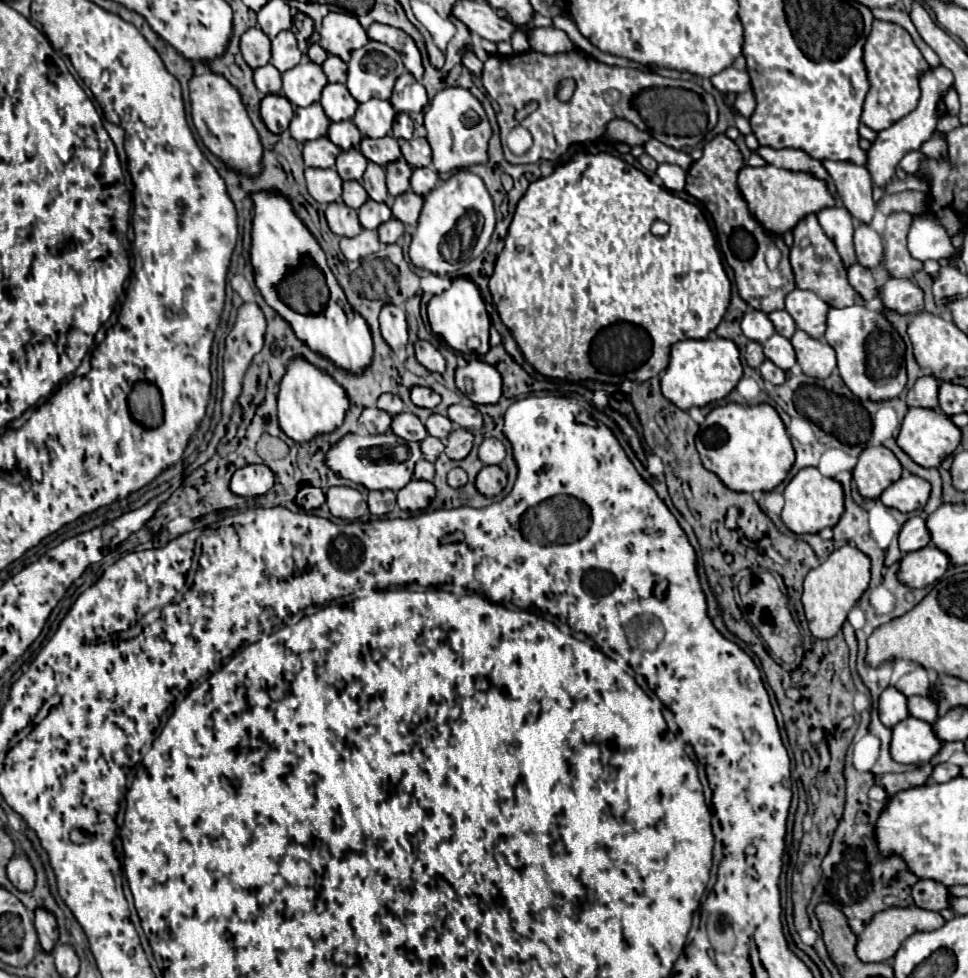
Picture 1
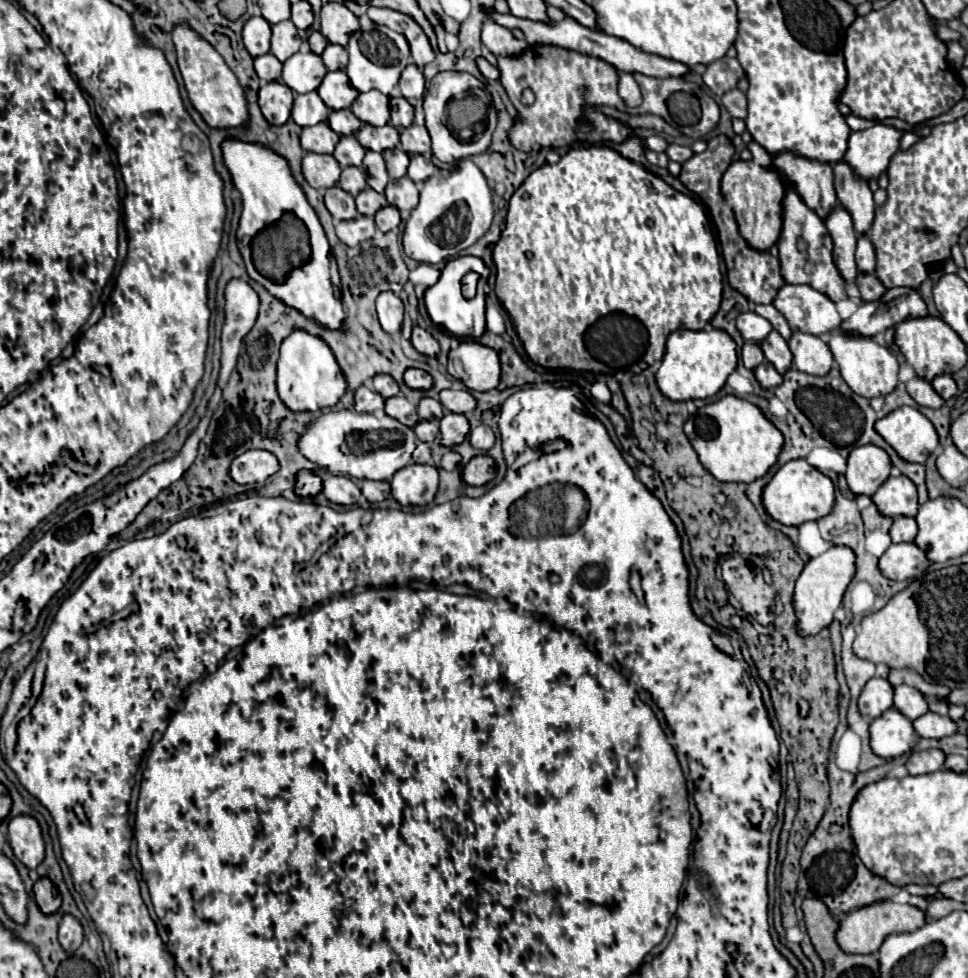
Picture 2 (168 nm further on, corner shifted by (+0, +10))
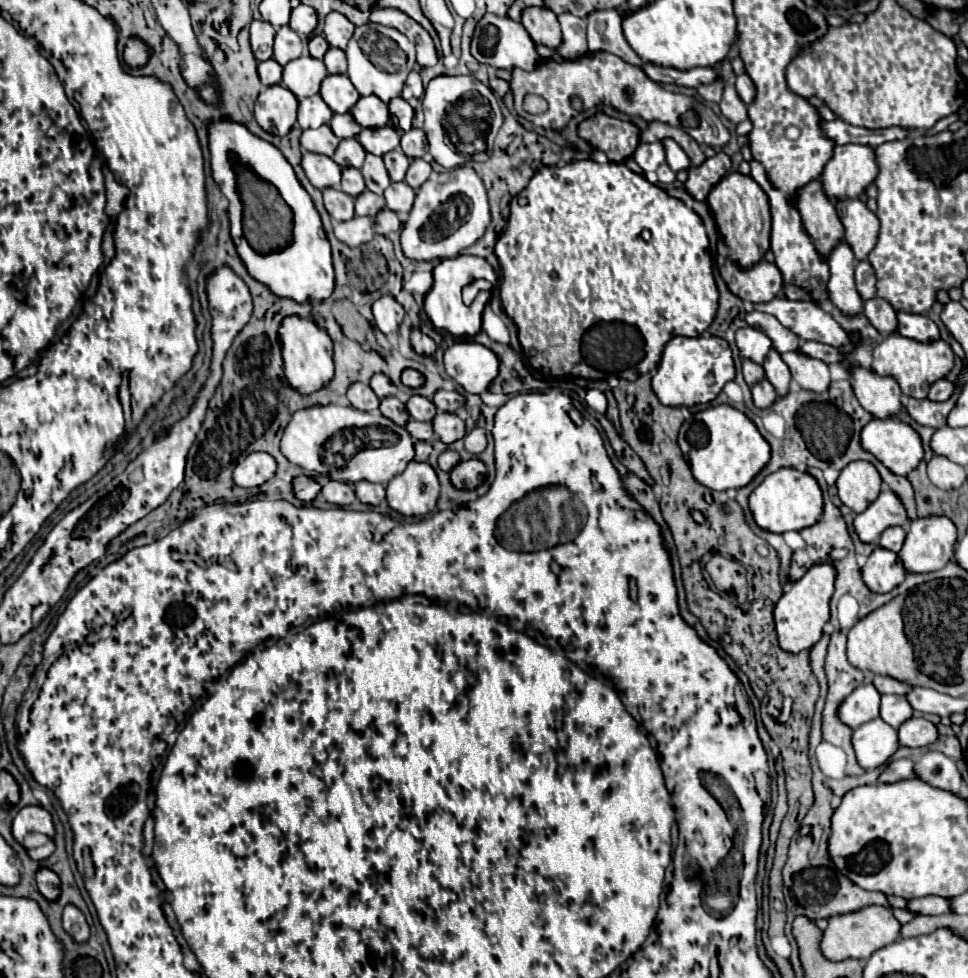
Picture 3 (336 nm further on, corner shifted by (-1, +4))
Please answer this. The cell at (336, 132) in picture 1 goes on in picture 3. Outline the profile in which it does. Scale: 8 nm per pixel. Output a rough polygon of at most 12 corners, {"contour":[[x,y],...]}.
{"contour":[[349,112],[331,118],[333,134],[355,138],[361,126]]}

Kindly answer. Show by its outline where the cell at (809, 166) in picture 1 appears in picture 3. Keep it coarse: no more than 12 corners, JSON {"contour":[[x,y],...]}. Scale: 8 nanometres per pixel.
{"contour":[[817,180],[797,192],[805,232],[827,260],[843,224]]}

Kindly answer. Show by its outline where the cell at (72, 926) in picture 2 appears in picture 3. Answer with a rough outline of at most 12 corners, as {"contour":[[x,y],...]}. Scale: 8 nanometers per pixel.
{"contour":[[77,906],[63,912],[63,928],[77,942],[89,938],[89,924]]}

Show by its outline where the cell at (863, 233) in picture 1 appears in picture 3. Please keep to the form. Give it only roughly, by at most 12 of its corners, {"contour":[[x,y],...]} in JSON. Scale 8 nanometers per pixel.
{"contour":[[867,260],[855,268],[861,300],[875,298],[875,276]]}

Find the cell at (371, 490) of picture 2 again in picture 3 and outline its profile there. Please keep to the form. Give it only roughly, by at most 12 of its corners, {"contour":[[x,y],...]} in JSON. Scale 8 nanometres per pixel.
{"contour":[[355,484],[355,494],[363,504],[377,506],[385,500],[381,484]]}

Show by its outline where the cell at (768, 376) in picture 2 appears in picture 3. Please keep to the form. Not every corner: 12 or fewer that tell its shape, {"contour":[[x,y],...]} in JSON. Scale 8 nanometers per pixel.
{"contour":[[767,380],[753,384],[753,404],[761,410],[777,400]]}

